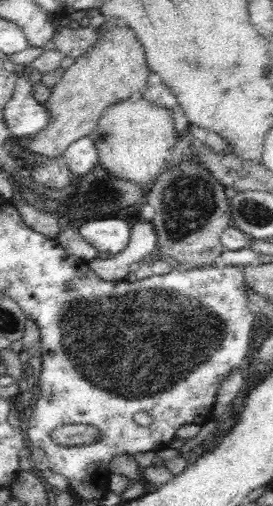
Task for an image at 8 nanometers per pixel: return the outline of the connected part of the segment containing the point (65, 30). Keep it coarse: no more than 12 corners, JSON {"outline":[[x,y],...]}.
{"outline":[[60,24],[52,40],[77,59],[99,39],[99,28]]}

